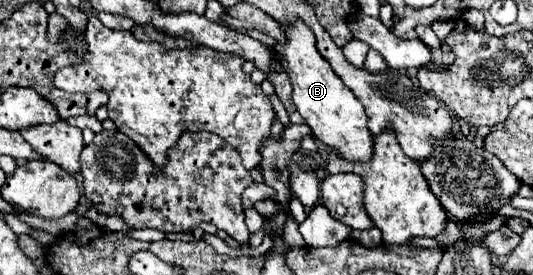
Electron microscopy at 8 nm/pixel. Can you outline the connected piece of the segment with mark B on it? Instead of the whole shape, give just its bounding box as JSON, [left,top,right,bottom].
[275,20,371,160]

